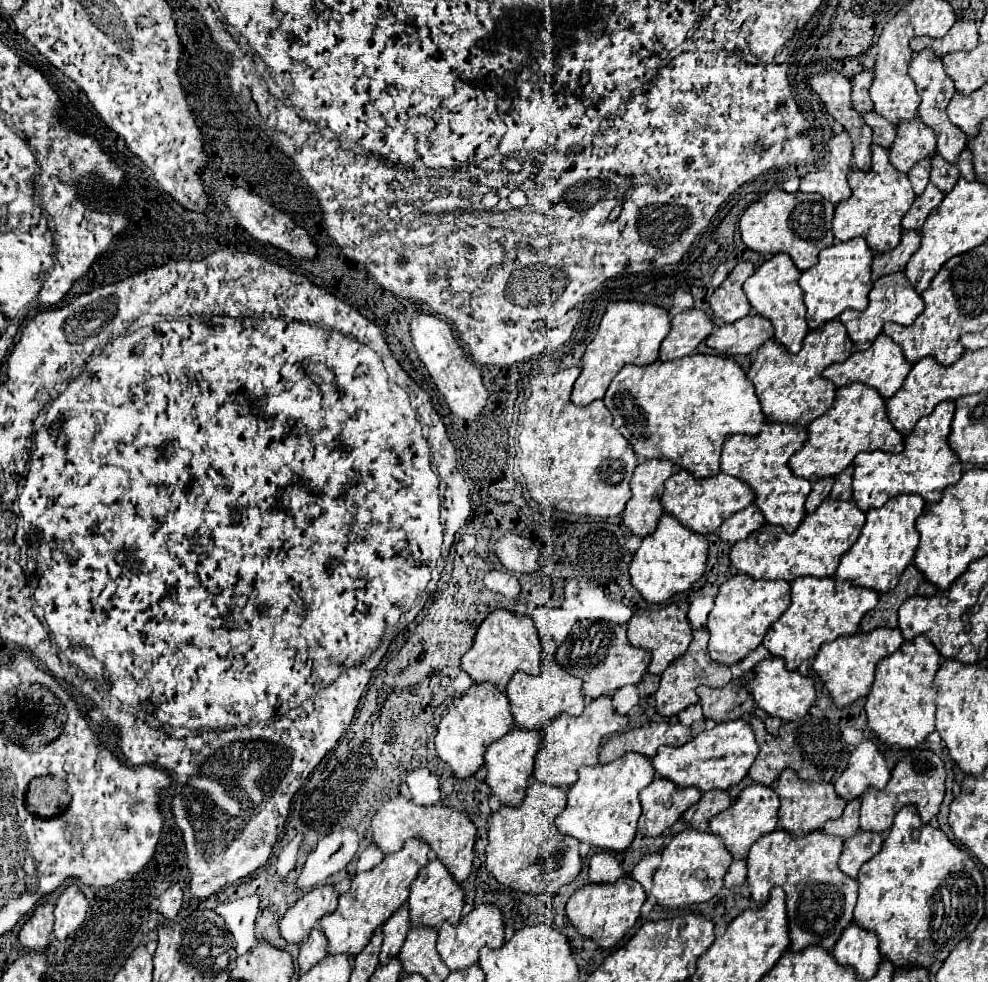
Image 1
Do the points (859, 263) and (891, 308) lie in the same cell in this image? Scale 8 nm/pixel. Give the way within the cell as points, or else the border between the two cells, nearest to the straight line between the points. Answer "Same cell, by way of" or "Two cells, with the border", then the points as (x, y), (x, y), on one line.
Two cells, with the border (839, 318), (839, 316), (848, 309), (860, 312), (866, 309), (866, 307), (868, 307), (868, 297), (871, 288), (873, 287), (873, 280)

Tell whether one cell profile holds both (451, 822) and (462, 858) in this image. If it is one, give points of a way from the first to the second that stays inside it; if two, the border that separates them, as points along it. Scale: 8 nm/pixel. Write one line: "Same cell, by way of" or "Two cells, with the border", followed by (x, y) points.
Same cell, by way of (453, 863)

